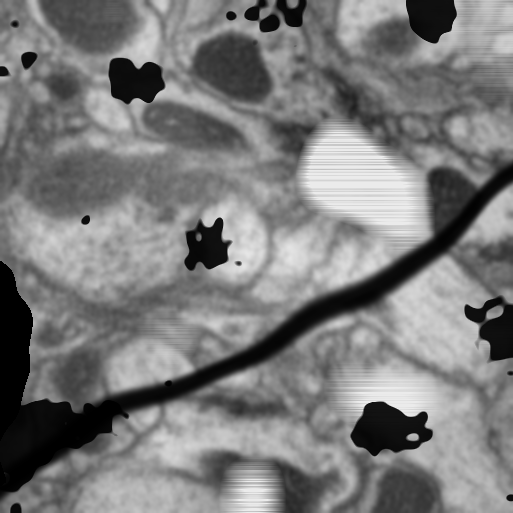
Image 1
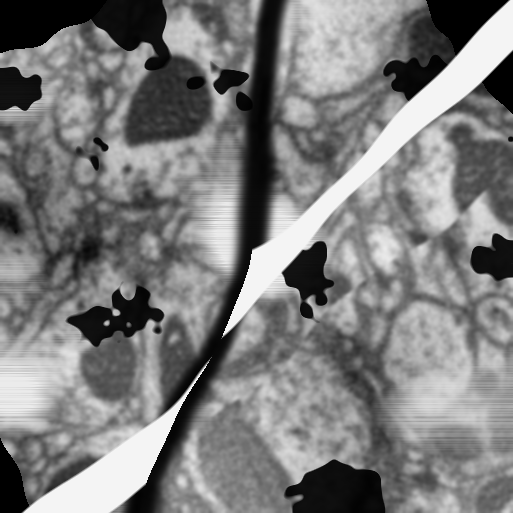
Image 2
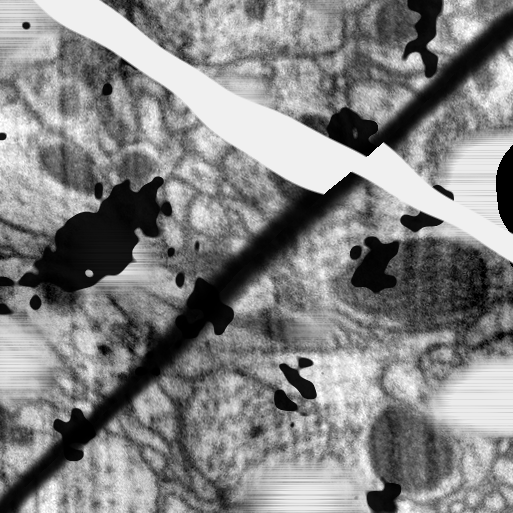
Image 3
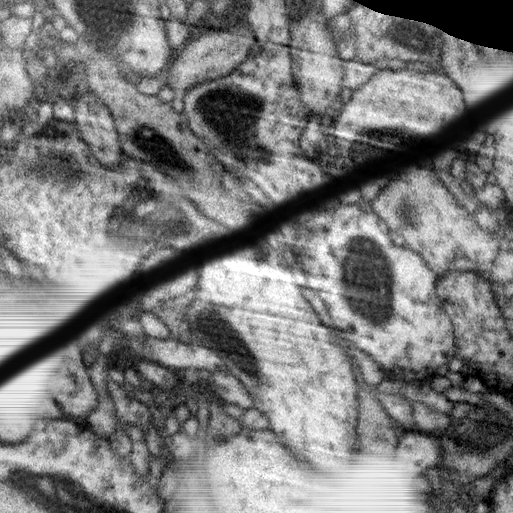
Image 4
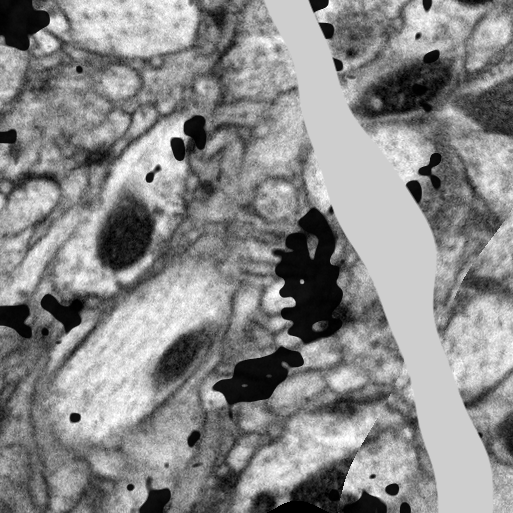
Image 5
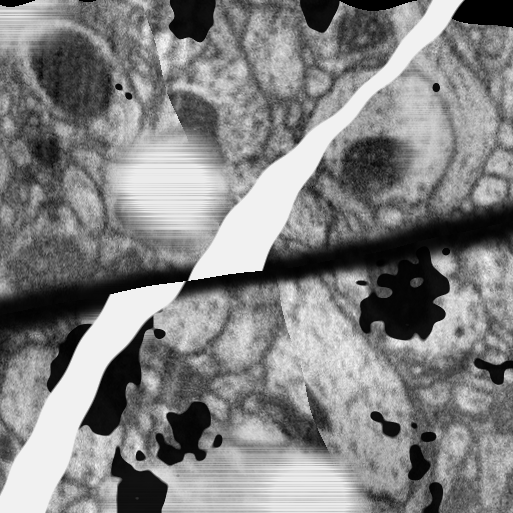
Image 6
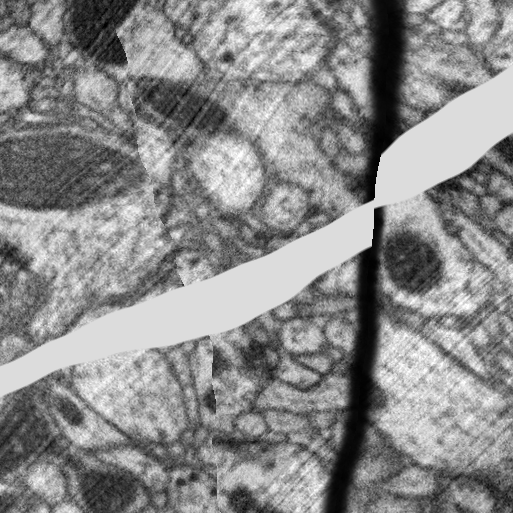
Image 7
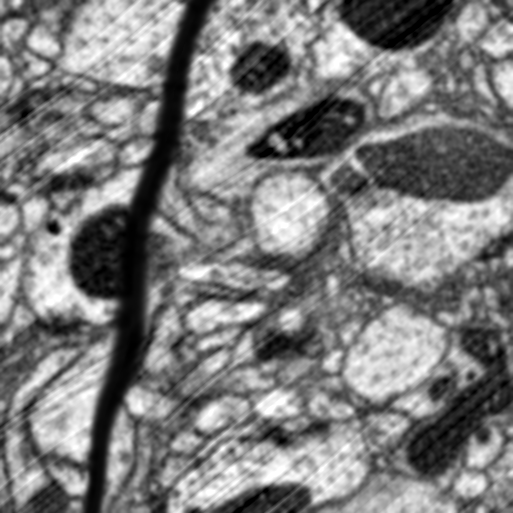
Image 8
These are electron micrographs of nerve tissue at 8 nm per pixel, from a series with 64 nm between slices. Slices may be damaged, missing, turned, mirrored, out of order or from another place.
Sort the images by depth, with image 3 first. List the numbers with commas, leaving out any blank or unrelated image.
3, 7, 5, 8, 2, 1, 6, 4

